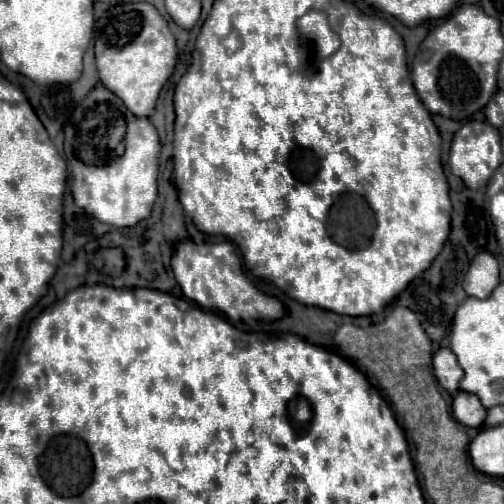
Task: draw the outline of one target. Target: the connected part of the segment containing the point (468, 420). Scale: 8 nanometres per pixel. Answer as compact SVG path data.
M459 391L453 399L453 415L461 425L479 429L487 417L487 409L475 395Z

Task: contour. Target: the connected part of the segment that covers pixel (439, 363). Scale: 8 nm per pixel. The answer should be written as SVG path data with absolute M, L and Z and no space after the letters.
M443 347L435 353L433 371L435 371L435 377L443 389L447 389L449 393L459 391L459 381L463 377L463 369L461 369L461 365L451 349Z

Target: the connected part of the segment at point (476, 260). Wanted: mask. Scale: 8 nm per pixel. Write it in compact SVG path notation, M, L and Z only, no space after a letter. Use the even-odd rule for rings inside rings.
M481 251L473 257L469 271L463 279L463 289L467 291L467 295L473 295L477 299L487 299L495 285L499 285L499 265L497 259L487 253Z

